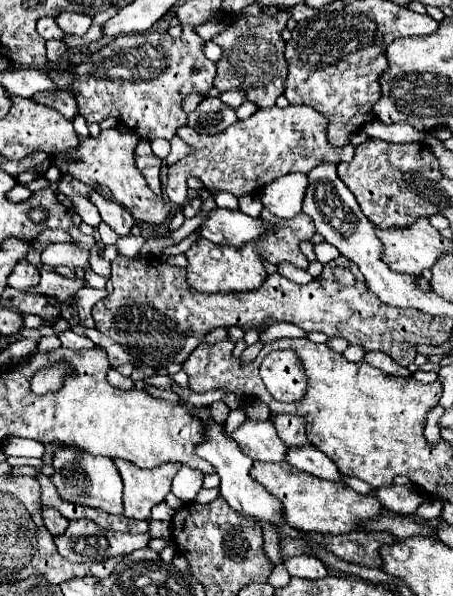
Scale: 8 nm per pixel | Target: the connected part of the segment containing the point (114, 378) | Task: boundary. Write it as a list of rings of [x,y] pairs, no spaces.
[[[109,369],[107,379],[109,379],[109,383],[111,383],[113,387],[117,387],[117,389],[133,389],[133,381],[131,381],[131,377],[123,377],[123,375],[119,375],[115,369]]]

